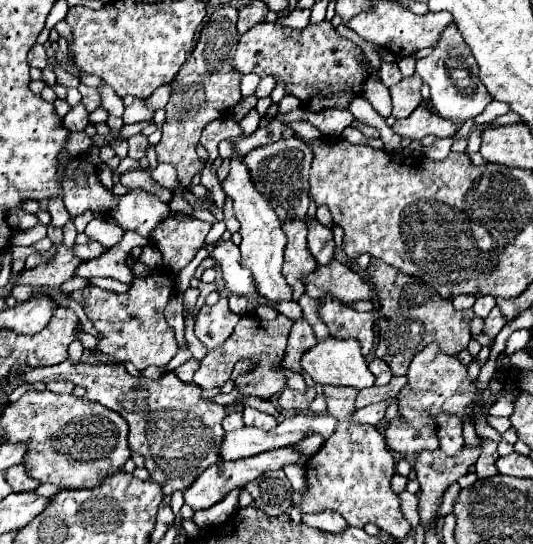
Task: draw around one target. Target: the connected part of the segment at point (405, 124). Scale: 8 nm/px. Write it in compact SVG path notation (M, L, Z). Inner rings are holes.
M418 106L408 118L404 120L396 120L396 124L392 126L392 130L396 134L400 134L402 138L412 138L412 140L420 140L426 134L434 134L436 138L450 138L456 134L458 126L446 118L440 118L436 112L432 112L430 108Z

